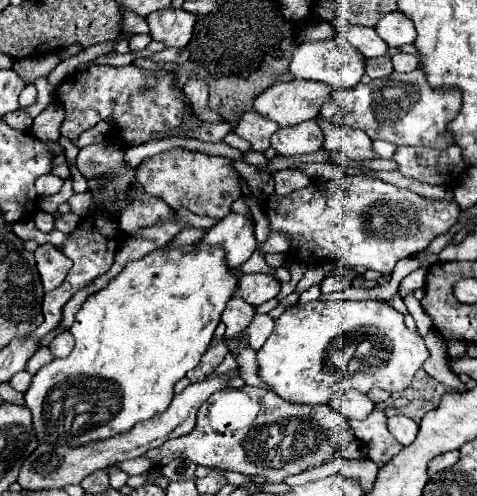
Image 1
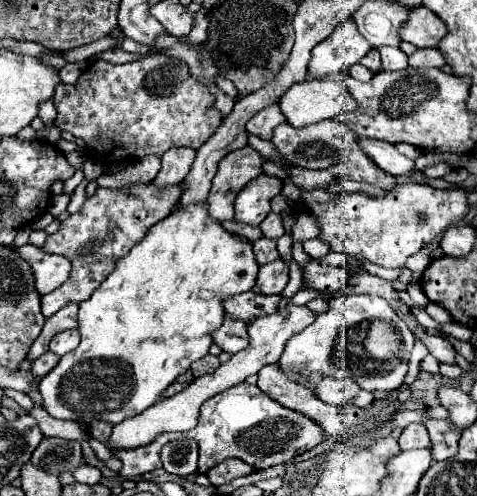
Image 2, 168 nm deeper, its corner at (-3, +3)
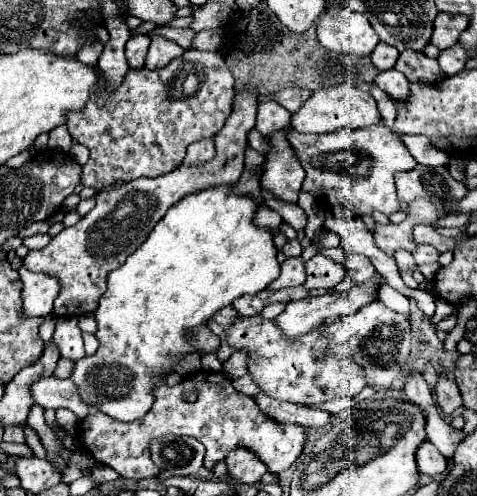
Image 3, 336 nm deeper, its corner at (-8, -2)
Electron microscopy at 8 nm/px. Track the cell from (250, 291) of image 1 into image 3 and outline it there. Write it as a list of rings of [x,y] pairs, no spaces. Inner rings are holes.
[[[294,257],[294,259],[286,259],[282,265],[280,265],[280,275],[276,281],[270,283],[270,291],[278,291],[278,289],[284,289],[284,287],[296,287],[296,285],[302,285],[304,283],[304,261],[300,257]]]

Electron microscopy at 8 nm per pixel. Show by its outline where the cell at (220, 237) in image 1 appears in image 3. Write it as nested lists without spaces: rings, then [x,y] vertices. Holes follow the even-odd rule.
[[[280,131],[280,135],[268,139],[272,149],[266,157],[260,187],[272,193],[276,199],[296,201],[304,179],[304,169],[300,167],[300,163],[296,163],[296,157],[292,155],[292,149],[288,147],[284,135],[286,131]]]

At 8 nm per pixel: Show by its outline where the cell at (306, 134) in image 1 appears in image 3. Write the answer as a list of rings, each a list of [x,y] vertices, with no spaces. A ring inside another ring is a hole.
[[[386,125],[338,129],[334,133],[324,135],[302,135],[294,129],[288,129],[286,139],[296,159],[306,171],[302,183],[304,191],[328,201],[330,195],[336,197],[336,193],[344,189],[344,207],[352,207],[352,213],[356,215],[370,215],[372,211],[392,215],[400,209],[394,173],[416,167],[416,159],[410,155],[406,145],[392,135]]]

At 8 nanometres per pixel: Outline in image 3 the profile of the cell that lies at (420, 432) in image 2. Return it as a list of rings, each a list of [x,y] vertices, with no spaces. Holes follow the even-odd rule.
[[[424,441],[416,451],[416,463],[418,463],[420,473],[426,473],[426,475],[434,477],[434,475],[438,475],[446,469],[448,459],[444,459],[440,455],[440,451],[430,441]]]

